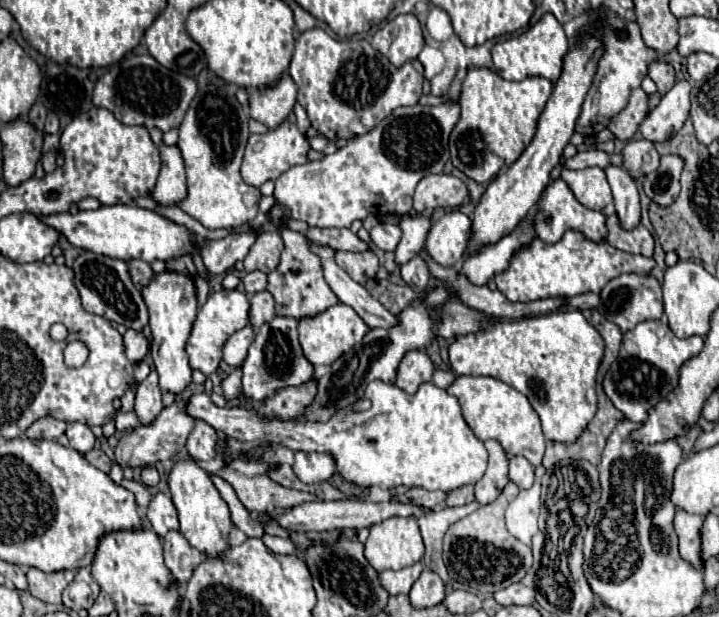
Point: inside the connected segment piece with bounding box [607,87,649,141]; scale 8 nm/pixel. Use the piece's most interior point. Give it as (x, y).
(623, 126)

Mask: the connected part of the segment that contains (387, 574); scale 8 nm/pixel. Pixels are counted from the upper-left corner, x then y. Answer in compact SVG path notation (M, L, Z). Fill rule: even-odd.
M419 561L405 569L383 571L379 573L379 577L381 577L383 587L389 591L389 595L399 595L399 593L409 593L409 589L413 587L413 581L417 581L421 571L423 571L423 563Z

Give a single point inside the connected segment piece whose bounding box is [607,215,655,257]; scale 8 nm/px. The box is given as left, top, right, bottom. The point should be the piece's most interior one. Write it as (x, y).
(639, 240)

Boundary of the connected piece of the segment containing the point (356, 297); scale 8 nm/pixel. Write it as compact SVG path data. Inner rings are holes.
M309 241L309 249L313 253L317 253L317 257L321 259L325 281L333 289L333 293L339 297L339 301L353 307L365 319L365 323L371 329L375 329L375 327L385 327L387 329L397 321L397 317L393 313L389 313L377 299L373 299L367 293L367 289L363 285L355 283L335 263L335 249L329 249L329 245L317 245L313 241Z

